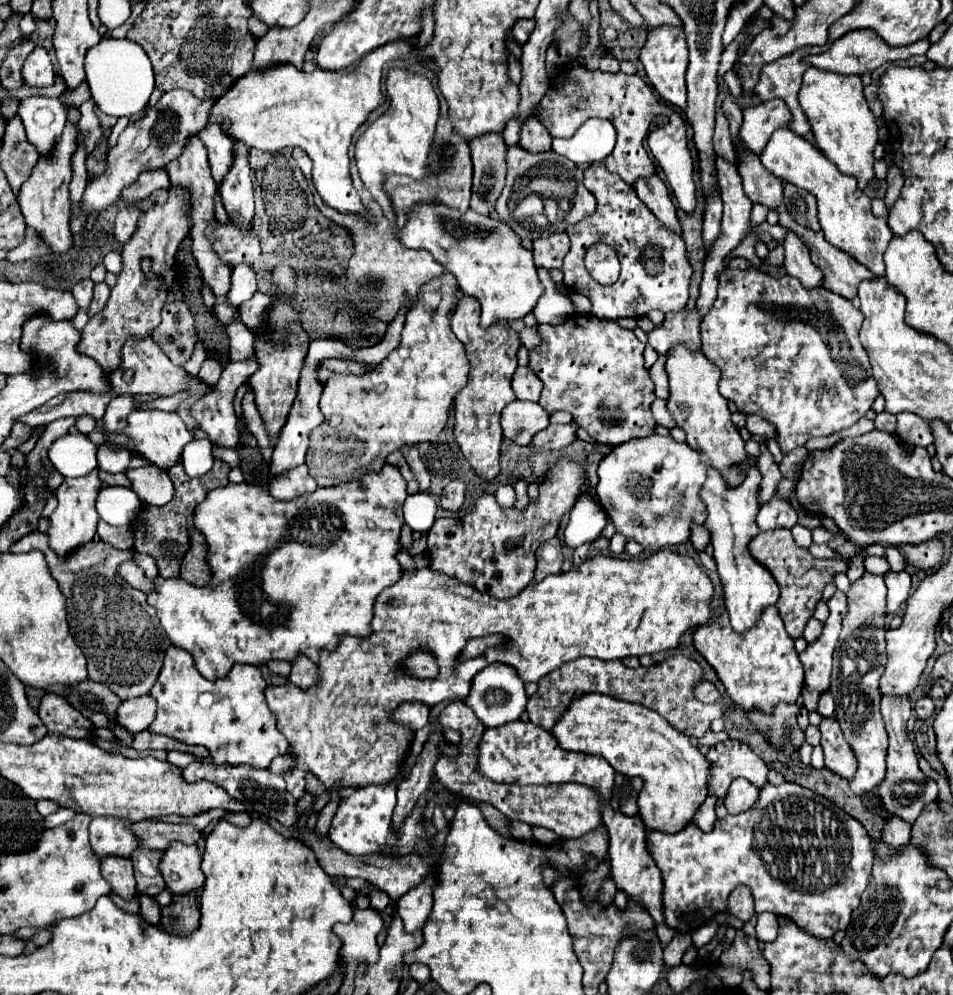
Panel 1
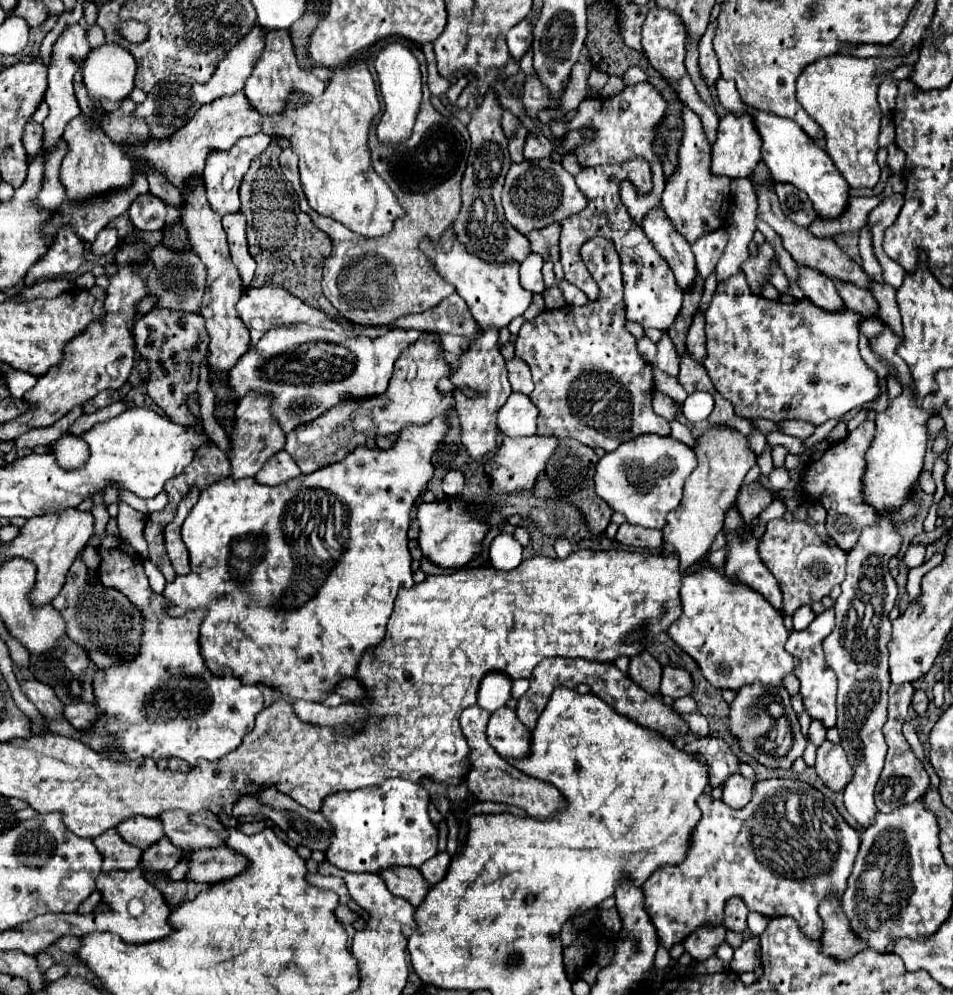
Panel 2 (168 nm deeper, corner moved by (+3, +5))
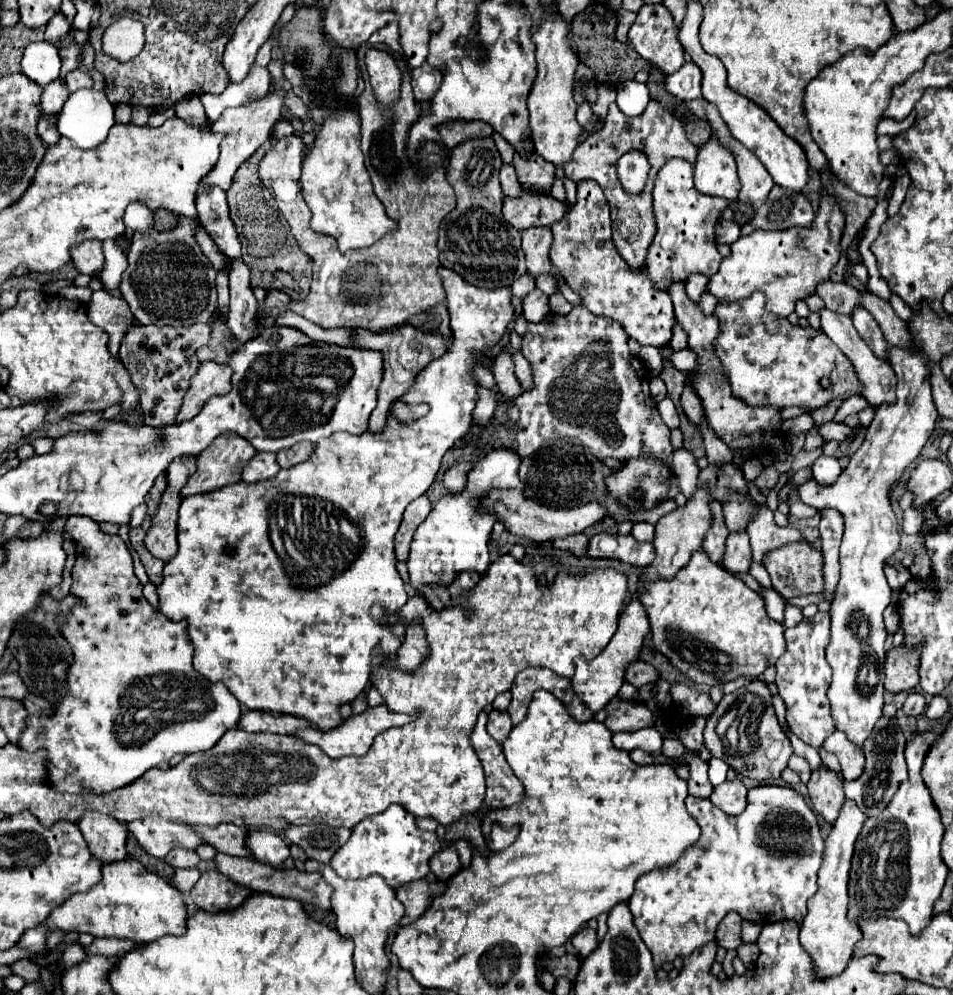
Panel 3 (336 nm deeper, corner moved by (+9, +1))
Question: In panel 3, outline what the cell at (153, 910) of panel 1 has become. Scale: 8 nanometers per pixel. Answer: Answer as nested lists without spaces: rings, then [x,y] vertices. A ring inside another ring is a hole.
[[[123,860],[101,866],[103,880],[91,888],[89,892],[73,894],[63,906],[57,906],[51,912],[51,918],[43,922],[43,926],[35,926],[35,930],[27,930],[23,938],[17,942],[19,948],[29,950],[33,956],[45,954],[47,938],[51,932],[77,932],[91,934],[93,938],[119,938],[133,942],[151,942],[167,934],[181,936],[185,932],[187,910],[181,898],[181,892],[167,884],[157,874],[151,874],[137,860]]]

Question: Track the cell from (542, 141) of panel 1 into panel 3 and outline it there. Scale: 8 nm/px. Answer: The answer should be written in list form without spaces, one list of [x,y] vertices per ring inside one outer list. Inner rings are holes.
[[[515,154],[513,158],[513,166],[517,170],[517,178],[523,186],[531,188],[531,190],[551,190],[553,178],[555,178],[555,166],[551,166],[551,162],[543,162],[543,158],[539,158],[539,154],[531,154],[529,158],[523,158],[521,154]]]

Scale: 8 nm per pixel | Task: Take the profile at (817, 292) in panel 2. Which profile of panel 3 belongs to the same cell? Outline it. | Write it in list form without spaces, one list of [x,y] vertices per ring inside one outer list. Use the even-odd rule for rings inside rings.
[[[821,308],[819,316],[821,316],[821,328],[823,328],[823,332],[839,346],[839,350],[855,366],[855,372],[857,372],[859,380],[865,386],[863,388],[863,396],[869,400],[869,404],[873,408],[877,408],[883,402],[895,402],[895,382],[897,382],[897,378],[895,378],[893,368],[889,366],[889,362],[885,362],[881,358],[875,358],[875,354],[871,352],[871,348],[863,342],[863,338],[859,338],[857,330],[851,324],[851,318],[847,314],[833,314],[833,310],[827,310],[827,308]]]

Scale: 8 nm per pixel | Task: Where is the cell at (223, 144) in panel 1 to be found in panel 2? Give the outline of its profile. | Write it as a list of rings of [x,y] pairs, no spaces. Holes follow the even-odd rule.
[[[255,134],[255,136],[249,136],[249,138],[243,138],[243,146],[233,146],[229,152],[213,152],[209,158],[207,158],[207,164],[205,164],[205,170],[203,170],[203,182],[205,182],[205,190],[207,190],[207,200],[209,200],[209,206],[219,214],[219,216],[225,216],[225,214],[233,214],[233,212],[239,212],[239,184],[245,176],[245,172],[249,170],[249,164],[251,160],[263,152],[271,142],[271,136],[269,134]]]

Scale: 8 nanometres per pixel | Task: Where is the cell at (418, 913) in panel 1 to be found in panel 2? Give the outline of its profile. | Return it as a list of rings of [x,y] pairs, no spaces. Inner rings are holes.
[[[439,852],[429,862],[425,862],[425,866],[421,866],[421,874],[427,878],[429,886],[437,884],[447,874],[449,862],[451,862],[451,856],[447,852]]]

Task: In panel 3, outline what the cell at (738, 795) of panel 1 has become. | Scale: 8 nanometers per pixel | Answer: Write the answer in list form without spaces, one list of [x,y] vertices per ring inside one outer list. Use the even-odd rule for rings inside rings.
[[[739,778],[725,780],[723,784],[715,786],[711,802],[727,814],[741,814],[747,806],[747,788]]]

